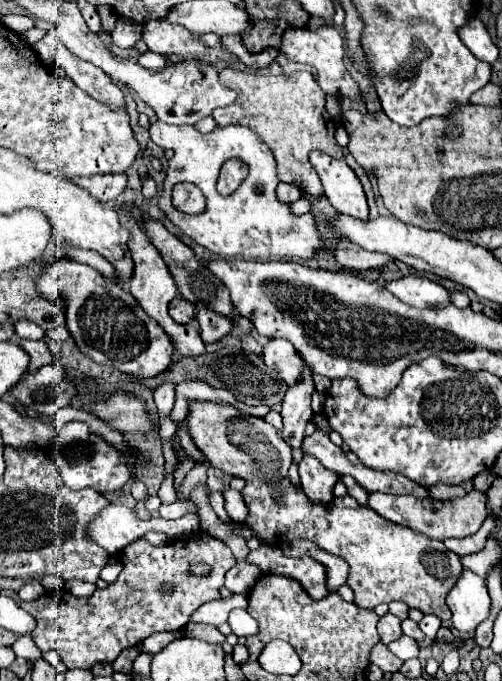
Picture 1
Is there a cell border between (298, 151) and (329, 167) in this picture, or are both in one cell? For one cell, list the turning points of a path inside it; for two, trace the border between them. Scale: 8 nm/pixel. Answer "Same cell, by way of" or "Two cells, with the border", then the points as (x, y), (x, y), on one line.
Two cells, with the border (323, 194), (324, 189), (320, 177), (310, 162), (309, 153), (312, 150), (318, 149), (328, 154), (328, 156), (332, 156), (332, 158), (343, 159)

